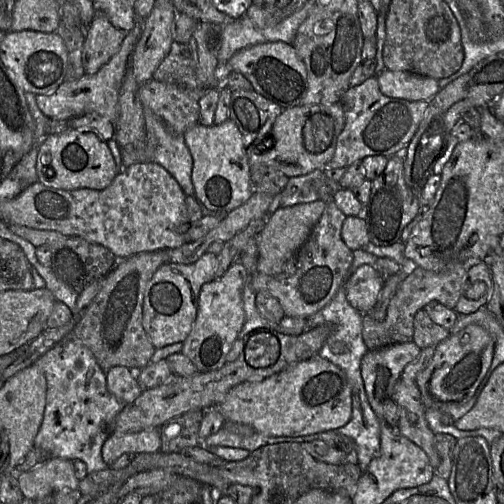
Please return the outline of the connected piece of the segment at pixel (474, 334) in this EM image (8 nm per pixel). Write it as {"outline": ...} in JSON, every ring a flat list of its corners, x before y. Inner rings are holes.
{"outline":[[476,324,468,325,440,342,429,365,419,373,415,381,425,408,440,409,467,402,491,365,494,346,493,336]]}

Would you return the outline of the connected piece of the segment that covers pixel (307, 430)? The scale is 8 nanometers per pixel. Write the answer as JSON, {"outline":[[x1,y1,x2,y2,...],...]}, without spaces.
{"outline":[[315,356,263,380,235,386,216,408,224,419,249,425,266,436,306,436,346,425,352,415,352,393,344,371]]}

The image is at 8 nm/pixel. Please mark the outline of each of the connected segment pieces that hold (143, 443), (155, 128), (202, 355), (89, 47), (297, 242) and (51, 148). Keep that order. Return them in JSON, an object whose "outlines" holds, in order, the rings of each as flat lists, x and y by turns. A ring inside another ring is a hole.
{"outlines":[[[159,428,112,433,102,446,102,458,109,466,124,453,153,453,161,449]],[[143,107,147,132,147,161,165,168,186,195,194,196,192,184,193,158,184,134,171,132,150,109]],[[237,261,222,277,205,283,200,290,197,317,181,350,200,373,219,369,227,362,226,355,245,323,243,288,247,276,248,271]],[[96,11,93,21,85,30,85,42,82,50,82,64,85,73,97,73,119,50,125,35,125,32,112,25,104,13]],[[319,199,314,202,281,208,275,213,269,214,257,237,256,271,265,275,275,276,286,270,320,219,326,203,326,201]],[[66,128,60,133,48,133,39,142,36,171,38,181,47,187,66,191,89,188,103,190,118,174,112,152,102,138,92,131],[48,169,54,173,48,176]]]}

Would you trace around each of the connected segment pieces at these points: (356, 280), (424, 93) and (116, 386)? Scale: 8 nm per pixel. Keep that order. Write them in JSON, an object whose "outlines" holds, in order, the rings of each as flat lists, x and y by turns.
{"outlines":[[[359,266,343,284,347,301,362,314,368,313,378,300,384,280,373,266]],[[385,69,377,75,382,94,408,101,430,101,440,90,435,78,409,71]],[[115,365,109,368,106,381,109,392,124,404,134,402,144,390,137,373,126,366]]]}

